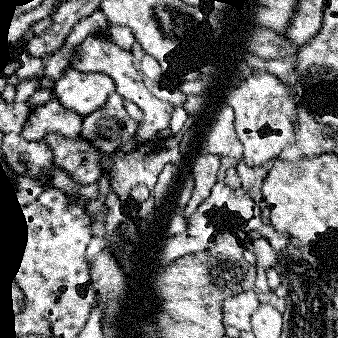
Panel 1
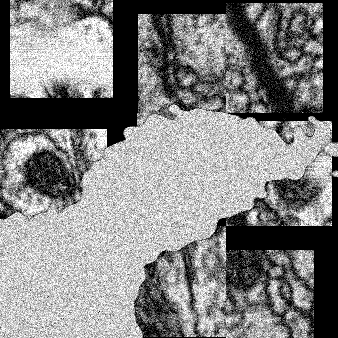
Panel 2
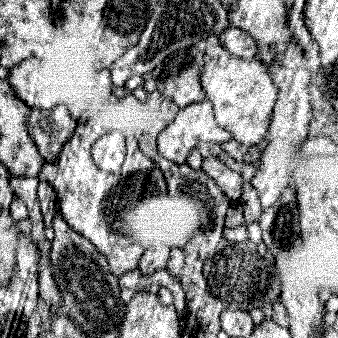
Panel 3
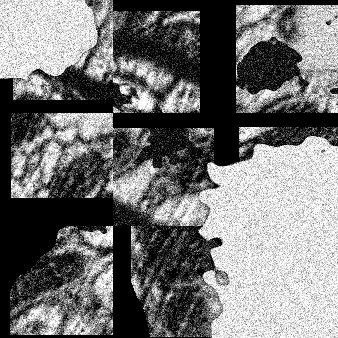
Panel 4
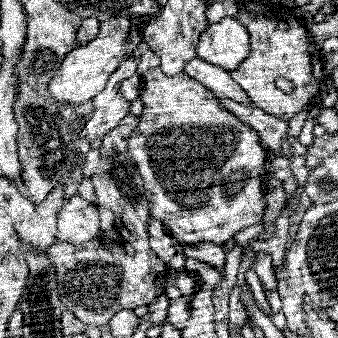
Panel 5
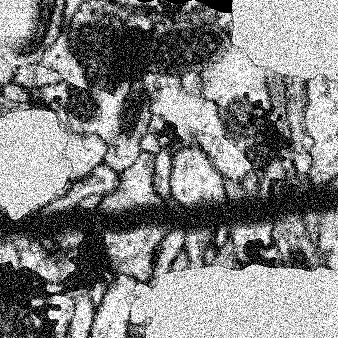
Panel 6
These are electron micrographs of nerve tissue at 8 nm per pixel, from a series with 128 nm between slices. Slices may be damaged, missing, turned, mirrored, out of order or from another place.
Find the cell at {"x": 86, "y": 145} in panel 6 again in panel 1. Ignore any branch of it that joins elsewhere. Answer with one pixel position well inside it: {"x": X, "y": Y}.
{"x": 82, "y": 92}

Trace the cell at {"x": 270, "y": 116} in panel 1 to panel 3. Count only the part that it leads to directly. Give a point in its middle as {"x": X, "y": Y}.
{"x": 239, "y": 86}

